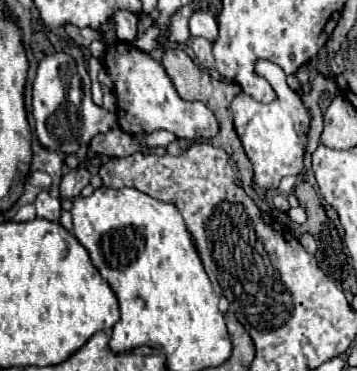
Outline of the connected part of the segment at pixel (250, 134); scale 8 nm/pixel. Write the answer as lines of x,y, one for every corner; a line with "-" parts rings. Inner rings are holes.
258,61
256,71
272,85
272,89
276,91
276,99
272,103
260,103
242,93
232,101
230,109
234,113
236,133
254,167
254,181
262,189
278,189
282,177
300,175
304,169
304,145
307,145
310,115
300,95
286,85
286,73
278,65
270,61

